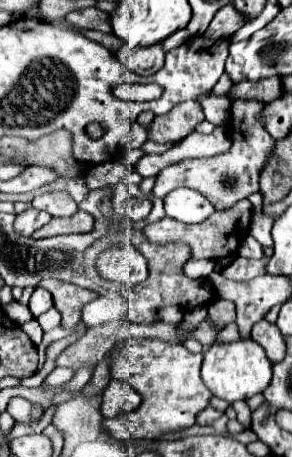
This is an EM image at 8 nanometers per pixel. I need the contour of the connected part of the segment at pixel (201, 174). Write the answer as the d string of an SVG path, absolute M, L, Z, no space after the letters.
M233 100L229 118L227 118L227 136L231 140L231 148L223 154L211 156L211 158L195 158L195 160L183 160L173 166L163 168L157 174L157 182L153 188L153 196L165 198L175 188L193 188L207 196L211 204L215 204L215 210L227 210L235 202L247 198L249 194L259 190L259 176L265 164L273 156L275 140L265 130L263 122L263 108L265 102L261 100Z

